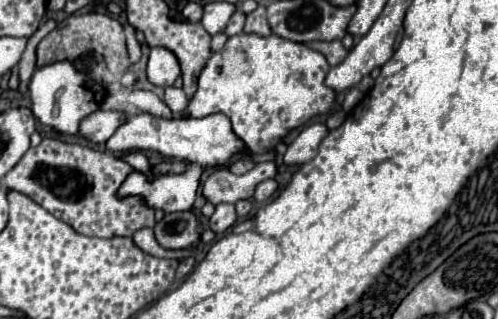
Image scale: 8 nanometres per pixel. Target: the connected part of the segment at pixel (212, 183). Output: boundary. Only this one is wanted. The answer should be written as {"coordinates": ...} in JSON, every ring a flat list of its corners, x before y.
{"coordinates":[[273,160,259,162,253,170,241,176,235,176,227,168,217,168,203,184,203,198,215,206,221,202,235,204,237,200,253,198,253,190,257,188,257,184,275,176,277,164]]}

